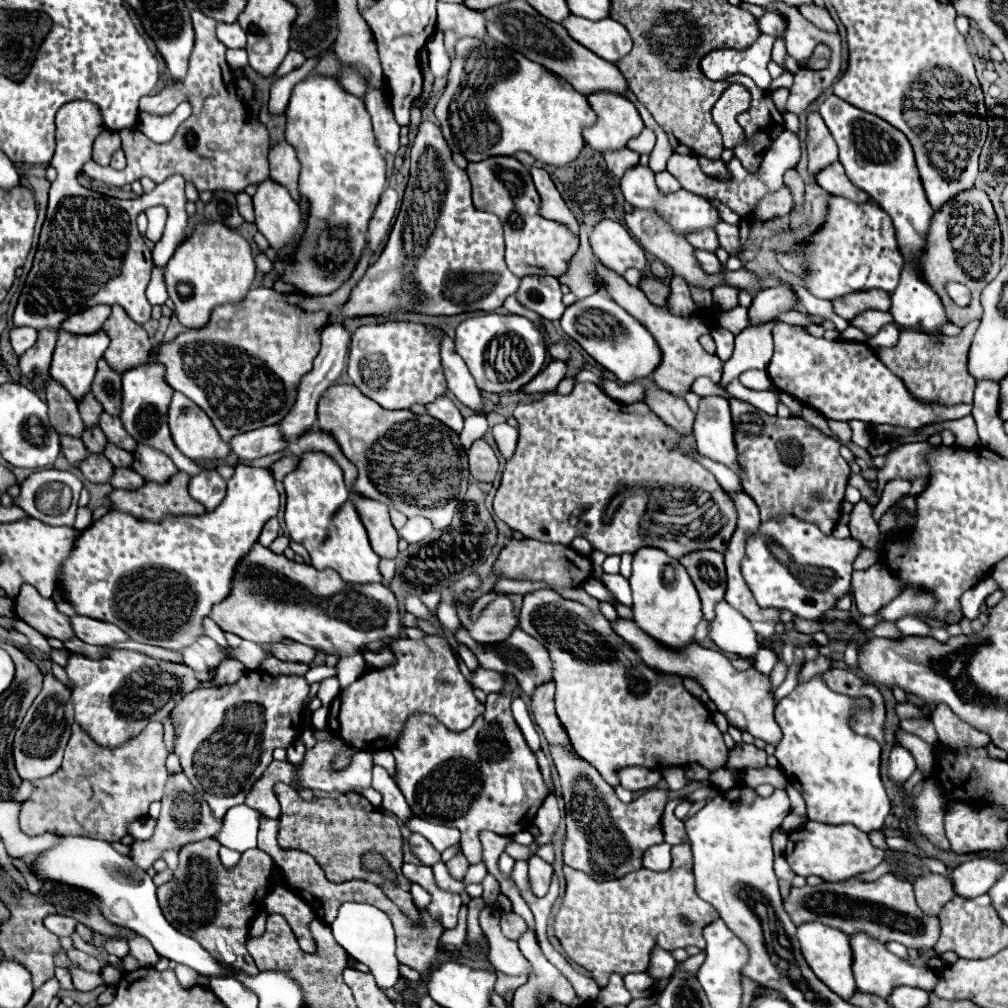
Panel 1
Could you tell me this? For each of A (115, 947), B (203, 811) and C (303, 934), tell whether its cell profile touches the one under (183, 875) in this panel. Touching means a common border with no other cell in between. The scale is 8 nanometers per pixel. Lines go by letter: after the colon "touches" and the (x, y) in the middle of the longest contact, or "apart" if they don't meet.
A: apart
B: touches (190, 843)
C: touches (265, 896)

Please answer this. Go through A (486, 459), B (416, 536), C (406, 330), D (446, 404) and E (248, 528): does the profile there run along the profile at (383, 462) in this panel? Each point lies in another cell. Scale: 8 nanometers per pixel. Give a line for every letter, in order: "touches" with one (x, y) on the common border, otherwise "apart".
A: touches (468, 464)
B: touches (426, 517)
C: touches (375, 400)
D: touches (443, 422)
E: apart

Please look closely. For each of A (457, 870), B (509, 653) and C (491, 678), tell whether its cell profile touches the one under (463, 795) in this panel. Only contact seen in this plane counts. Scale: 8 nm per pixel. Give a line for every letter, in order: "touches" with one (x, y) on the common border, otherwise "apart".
A: touches (465, 857)
B: touches (515, 678)
C: touches (503, 690)

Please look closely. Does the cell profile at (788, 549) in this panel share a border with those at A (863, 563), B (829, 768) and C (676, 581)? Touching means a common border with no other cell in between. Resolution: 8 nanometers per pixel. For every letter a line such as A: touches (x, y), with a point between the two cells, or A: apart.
A: touches (856, 557)
B: apart
C: apart

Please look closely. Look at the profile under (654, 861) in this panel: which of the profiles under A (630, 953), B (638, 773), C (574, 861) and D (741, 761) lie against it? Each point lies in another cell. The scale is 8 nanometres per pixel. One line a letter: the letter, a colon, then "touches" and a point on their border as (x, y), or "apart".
A: touches (664, 870)
B: apart
C: touches (646, 850)
D: apart

